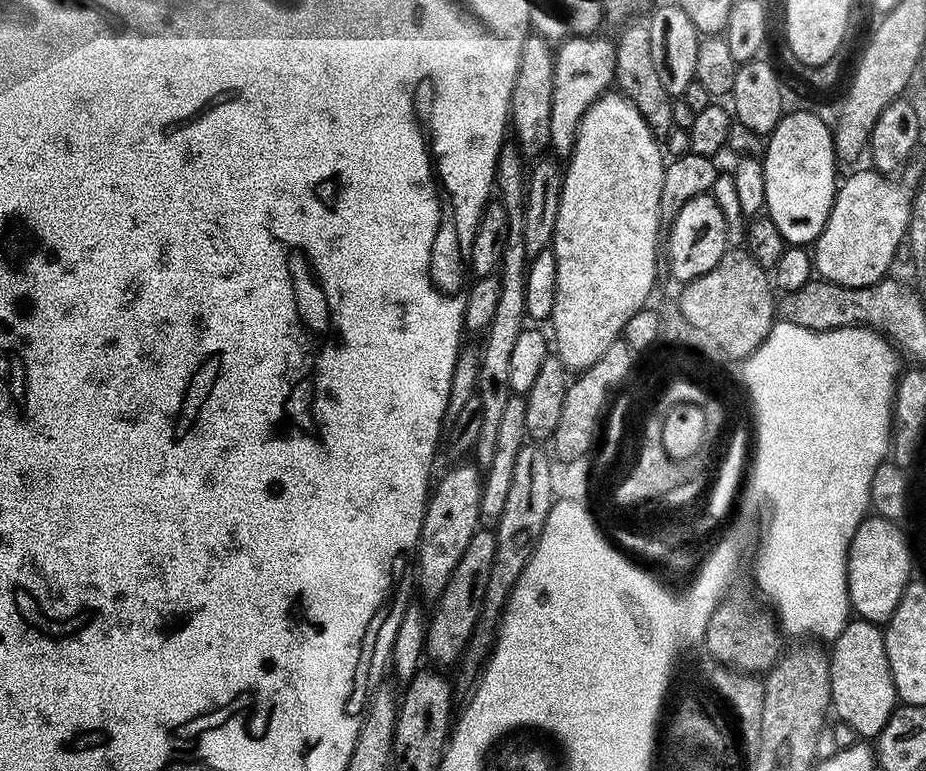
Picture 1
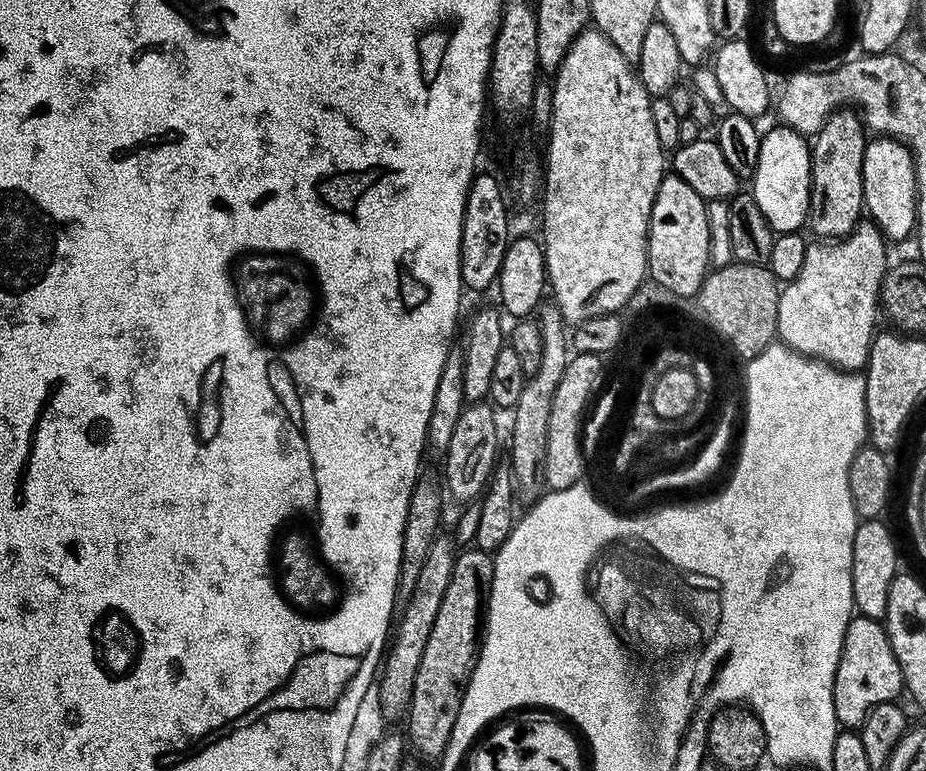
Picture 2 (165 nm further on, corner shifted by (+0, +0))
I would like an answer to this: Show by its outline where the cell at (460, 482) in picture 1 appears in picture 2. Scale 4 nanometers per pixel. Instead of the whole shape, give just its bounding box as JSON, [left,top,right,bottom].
[443,402,498,501]

